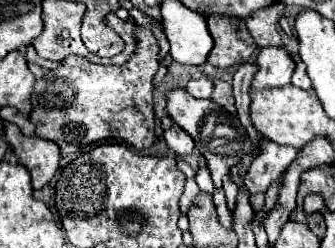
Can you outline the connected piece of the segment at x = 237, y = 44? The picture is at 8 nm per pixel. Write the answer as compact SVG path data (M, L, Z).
M210 16L208 30L214 38L214 48L208 54L208 62L216 68L230 68L234 64L252 62L254 50L258 48L244 20L230 16Z

